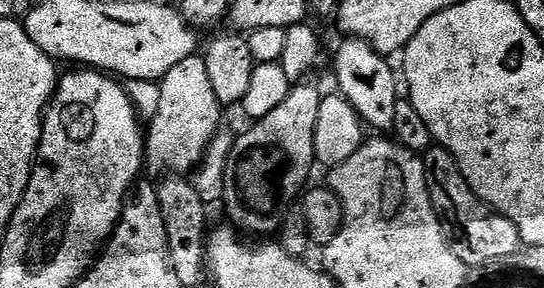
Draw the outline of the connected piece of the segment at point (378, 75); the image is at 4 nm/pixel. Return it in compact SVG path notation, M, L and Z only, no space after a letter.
M348 37L343 40L345 43L341 45L336 51L336 83L339 94L344 96L355 108L360 119L370 128L373 127L373 132L388 133L391 132L394 125L394 109L396 108L397 99L401 98L402 91L396 88L396 79L398 83L398 75L392 72L392 67L385 56L377 53L372 48L371 43L367 39L358 39L355 37Z

